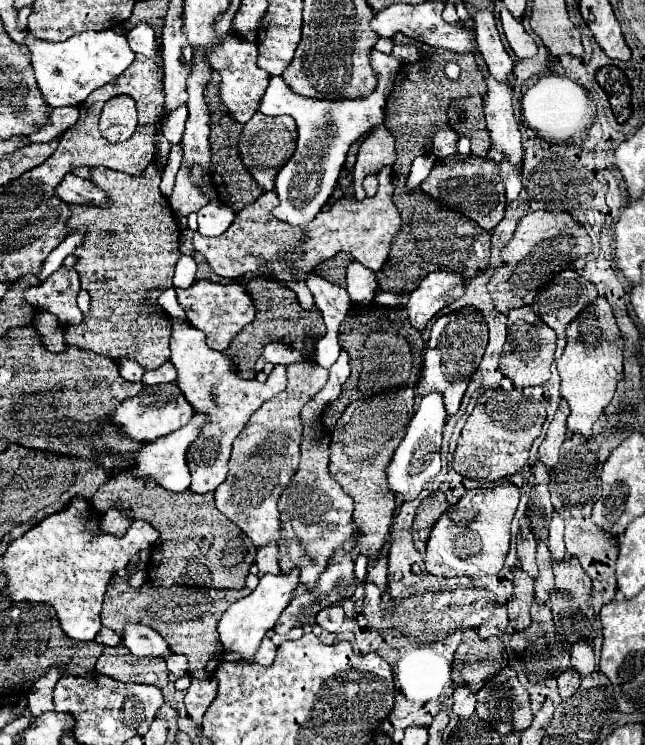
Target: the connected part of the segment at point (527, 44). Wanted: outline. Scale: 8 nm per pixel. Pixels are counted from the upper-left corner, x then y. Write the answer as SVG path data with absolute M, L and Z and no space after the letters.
M501 9L501 25L503 25L505 37L507 37L513 53L519 59L527 59L527 57L535 57L537 55L535 39L523 29L521 21L517 21L507 9Z

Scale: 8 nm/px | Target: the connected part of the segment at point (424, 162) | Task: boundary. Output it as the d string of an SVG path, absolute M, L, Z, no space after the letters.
M431 153L431 155L421 155L421 157L417 157L417 159L413 161L411 171L409 171L409 175L407 175L407 183L405 183L405 189L407 189L407 191L415 191L415 189L425 181L425 177L429 175L429 171L431 171L435 159L437 159L437 157Z

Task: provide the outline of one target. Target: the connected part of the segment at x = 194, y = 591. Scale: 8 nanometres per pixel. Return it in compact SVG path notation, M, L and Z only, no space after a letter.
M125 577L111 579L111 583L107 585L103 609L101 609L101 623L109 629L115 629L119 635L123 635L125 621L149 625L169 643L173 653L181 653L189 659L189 677L203 681L213 677L215 667L223 653L219 635L217 635L217 621L221 619L223 611L227 611L231 603L245 597L247 593L251 593L247 587L239 591L197 589L197 587L183 587L183 585L155 587L151 581L147 581L143 589L135 591L127 585Z

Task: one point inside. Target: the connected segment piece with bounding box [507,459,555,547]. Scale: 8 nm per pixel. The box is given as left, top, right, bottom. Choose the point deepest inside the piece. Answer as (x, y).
(535, 510)

